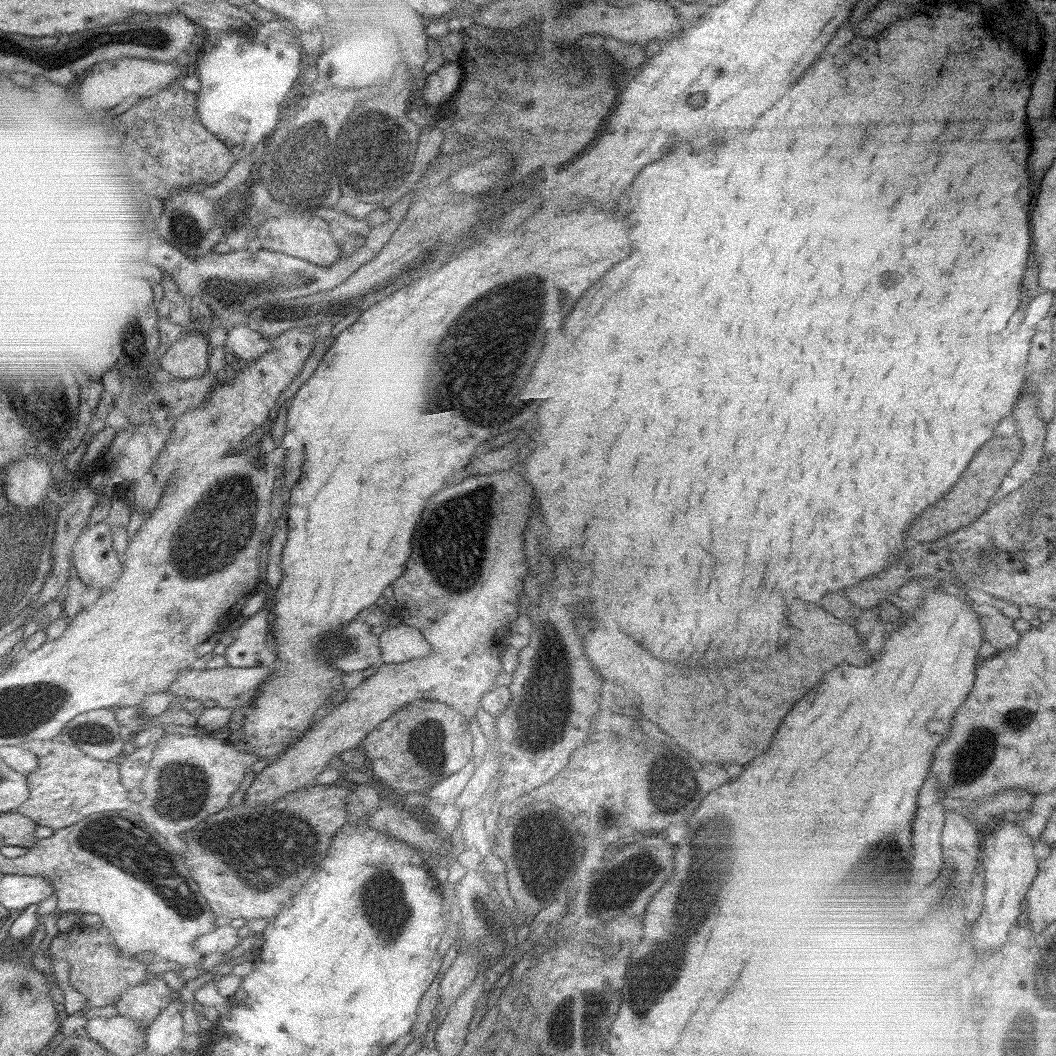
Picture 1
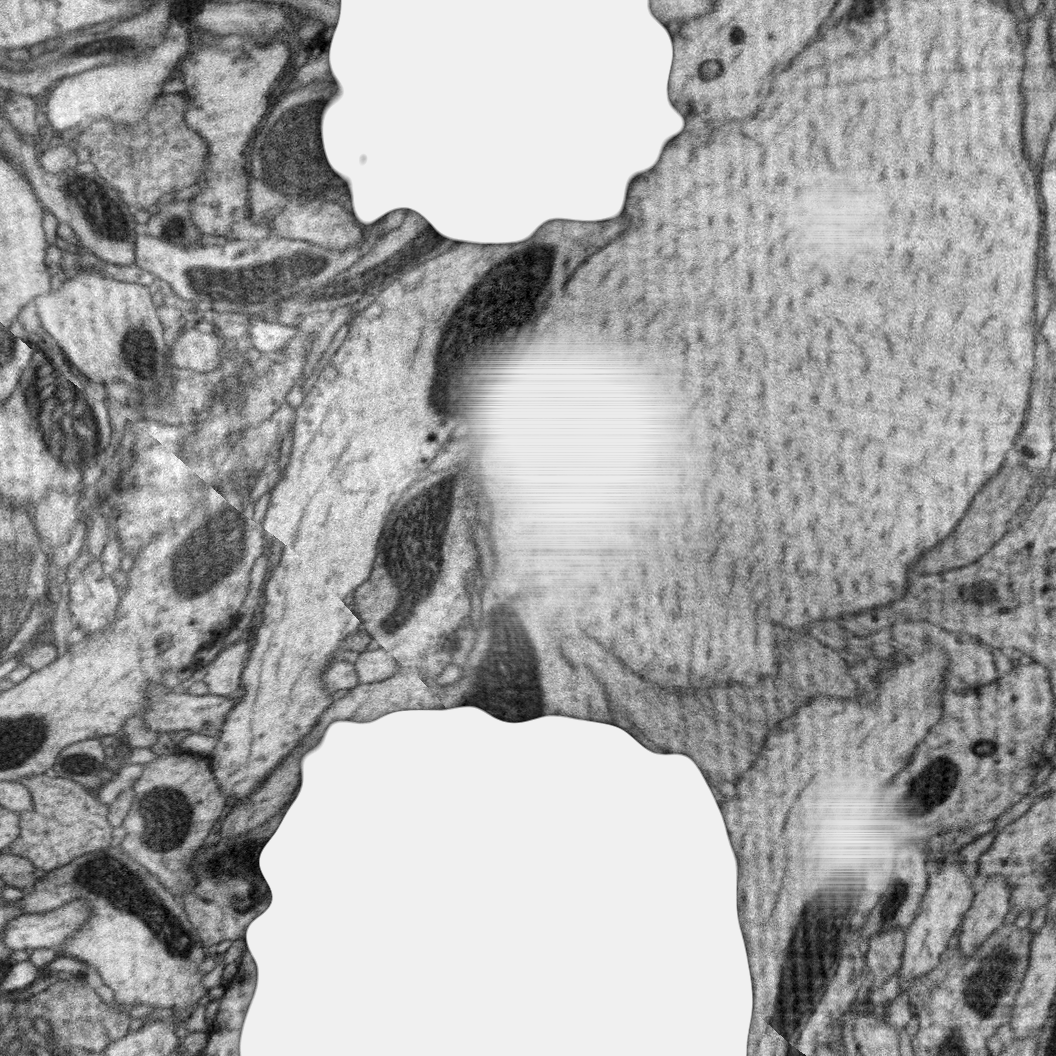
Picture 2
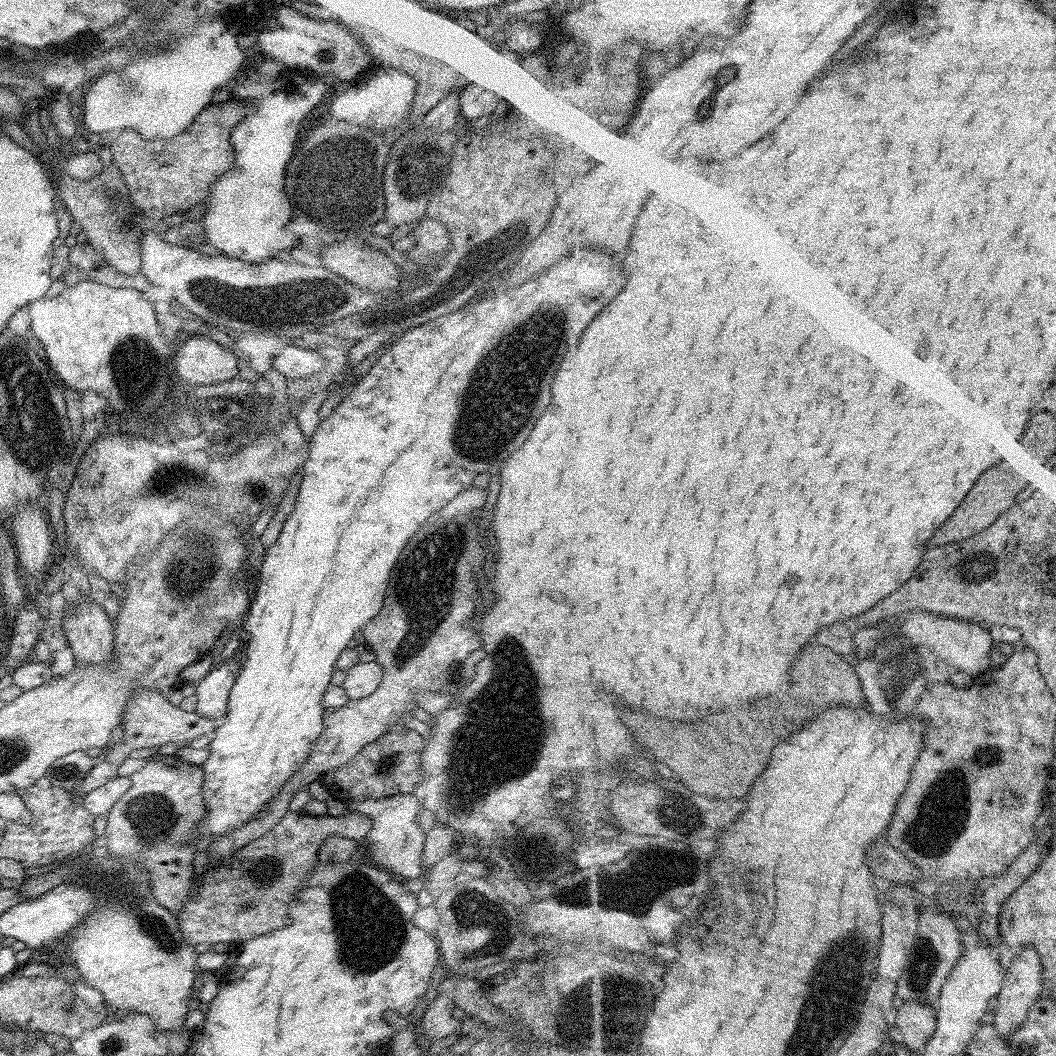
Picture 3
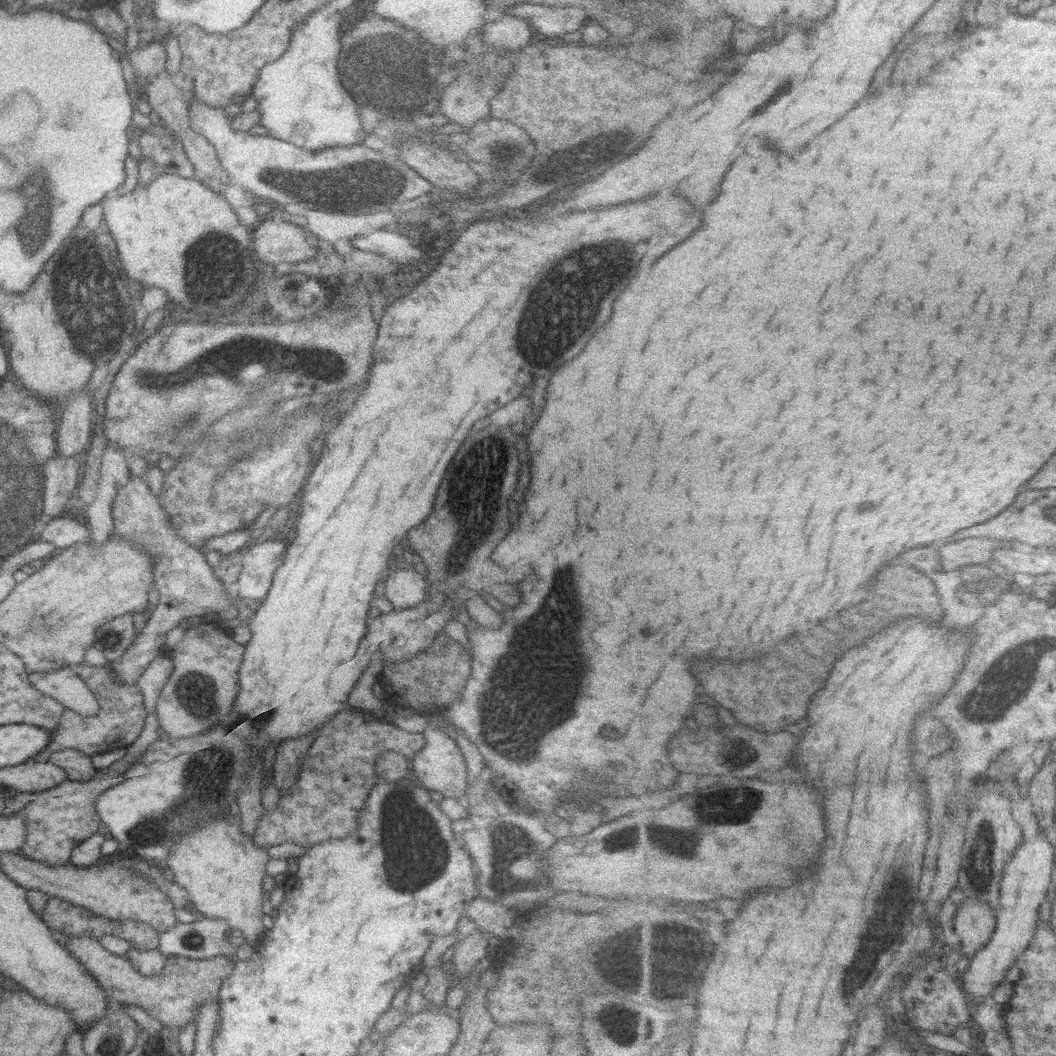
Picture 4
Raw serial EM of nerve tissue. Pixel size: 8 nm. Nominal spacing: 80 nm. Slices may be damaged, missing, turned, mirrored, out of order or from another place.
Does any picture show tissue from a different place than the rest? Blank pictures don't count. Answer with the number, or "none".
none

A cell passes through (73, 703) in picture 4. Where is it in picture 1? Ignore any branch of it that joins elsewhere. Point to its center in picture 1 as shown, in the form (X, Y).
(23, 762)

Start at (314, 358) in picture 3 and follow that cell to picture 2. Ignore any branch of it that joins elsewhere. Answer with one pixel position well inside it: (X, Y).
(265, 338)

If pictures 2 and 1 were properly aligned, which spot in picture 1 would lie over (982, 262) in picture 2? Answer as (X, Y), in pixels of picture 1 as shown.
(962, 275)

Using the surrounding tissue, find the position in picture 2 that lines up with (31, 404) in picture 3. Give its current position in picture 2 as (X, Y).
(74, 421)

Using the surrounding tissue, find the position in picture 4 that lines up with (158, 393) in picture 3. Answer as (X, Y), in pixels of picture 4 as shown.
(230, 278)

